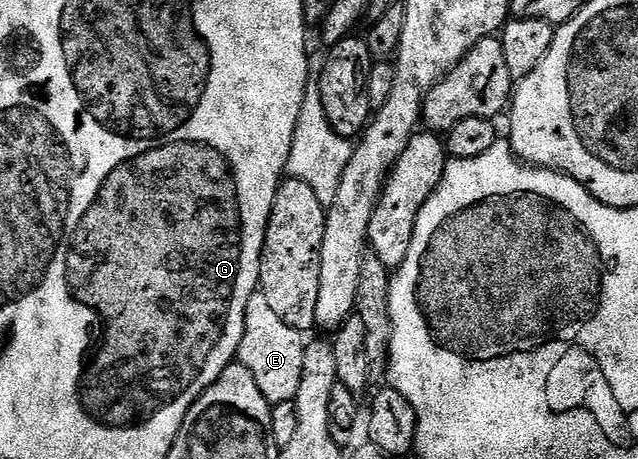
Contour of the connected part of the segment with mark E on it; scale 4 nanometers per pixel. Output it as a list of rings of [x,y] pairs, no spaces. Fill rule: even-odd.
[[[256,292],[252,299],[248,299],[244,315],[244,335],[240,339],[236,361],[252,371],[256,387],[260,387],[264,399],[268,399],[271,406],[295,400],[299,396],[297,393],[304,388],[302,376],[306,346],[303,334],[288,327],[288,323],[284,323],[284,319],[276,315],[275,309],[268,304],[268,299],[264,299],[262,292]]]

